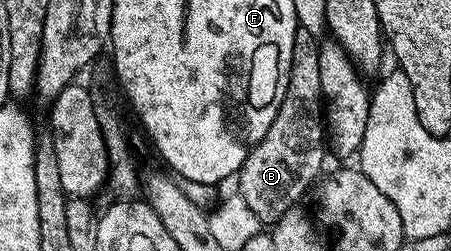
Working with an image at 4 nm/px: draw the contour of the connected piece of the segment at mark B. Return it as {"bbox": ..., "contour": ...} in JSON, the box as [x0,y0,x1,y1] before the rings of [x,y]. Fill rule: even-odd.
{"bbox":[237,26,325,225],"contour":[[[296,26],[293,37],[293,57],[289,65],[289,85],[285,89],[285,97],[281,101],[281,109],[277,109],[277,117],[273,117],[273,125],[261,137],[261,141],[245,157],[243,167],[237,173],[239,187],[237,194],[257,213],[264,225],[279,222],[285,212],[292,210],[295,203],[320,178],[319,170],[323,167],[323,147],[325,151],[325,104],[321,89],[321,57],[319,56],[320,40],[309,29]]]}

